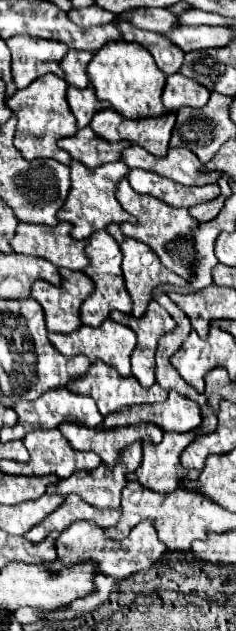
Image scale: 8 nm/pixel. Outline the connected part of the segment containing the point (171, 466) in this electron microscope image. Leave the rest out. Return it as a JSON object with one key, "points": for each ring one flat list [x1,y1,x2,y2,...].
{"points":[[181,383,181,389,183,389,183,391,179,391,179,393,181,393,183,397,197,401,197,405,201,407,201,417,203,417,201,427,197,427,197,429,193,429,193,431,187,431,185,435,165,433,165,435,163,435,163,441,161,441,159,445,153,445,153,443,149,443,149,441,145,441,145,443,143,443,143,461,141,461,139,469,133,473,133,479,135,479,137,483,141,483,143,487,147,487,147,489,151,489,151,491,155,491,155,493,161,493,161,495,173,493,173,491,179,487,179,483,187,477,187,469,183,469,181,463,179,463,181,451,183,451,189,443,193,443,199,435,211,433,211,431,215,431,215,427,217,427,217,417,215,417,215,413,211,411,211,407,207,405,207,397,205,397,203,393,199,393,199,391,195,391,193,387,189,387,187,383]]}

